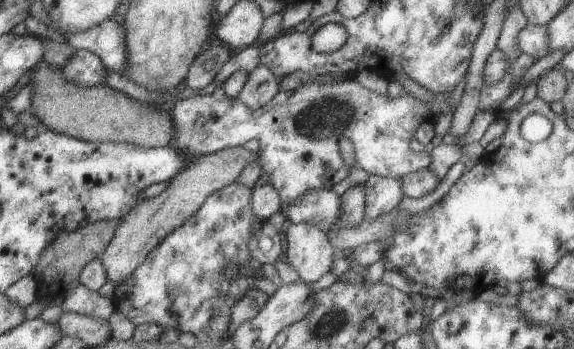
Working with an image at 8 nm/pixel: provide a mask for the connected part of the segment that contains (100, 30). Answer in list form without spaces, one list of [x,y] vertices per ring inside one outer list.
[[[112,17],[98,26],[92,26],[82,32],[66,32],[63,37],[72,48],[87,50],[96,54],[106,69],[124,74],[126,72],[126,48],[124,48],[125,28],[116,24]]]

